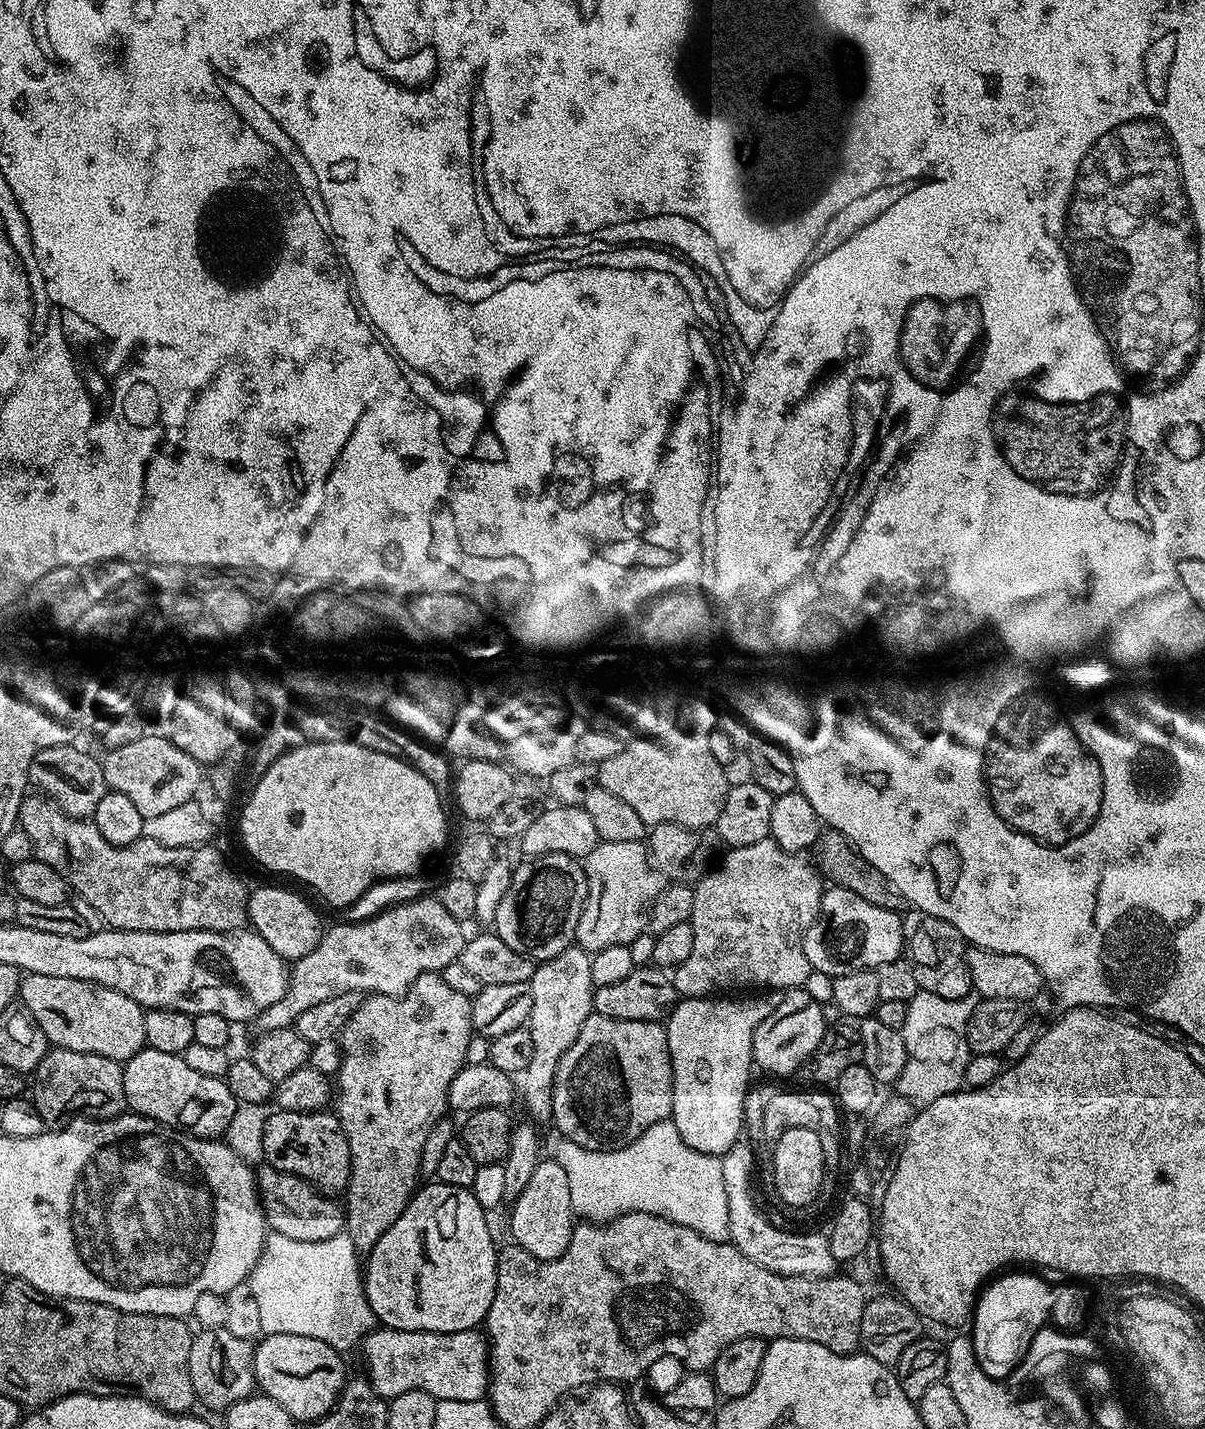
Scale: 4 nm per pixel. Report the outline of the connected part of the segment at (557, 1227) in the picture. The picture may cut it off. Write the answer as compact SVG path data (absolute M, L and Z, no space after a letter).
M544 1158L538 1166L534 1166L534 1175L526 1190L518 1194L511 1208L508 1224L516 1239L513 1240L515 1247L526 1250L539 1260L557 1260L564 1253L572 1237L574 1213L570 1202L570 1185L566 1183L566 1170L558 1166L556 1159Z

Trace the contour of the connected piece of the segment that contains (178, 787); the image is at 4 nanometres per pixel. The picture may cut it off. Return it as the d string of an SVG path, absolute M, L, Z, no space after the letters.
M145 734L142 738L138 738L138 742L130 742L127 746L113 748L107 755L108 757L103 757L102 763L109 789L118 794L126 794L126 798L130 798L130 802L134 802L134 807L145 817L167 814L169 810L174 810L193 799L202 779L202 766L199 762L190 758L186 750L178 750L178 746L174 746L174 742L167 735Z

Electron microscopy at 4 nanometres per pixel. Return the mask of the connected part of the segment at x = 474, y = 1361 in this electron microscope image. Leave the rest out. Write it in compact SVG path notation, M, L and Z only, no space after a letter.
M380 1326L363 1337L363 1348L364 1364L368 1367L366 1379L389 1402L398 1394L406 1394L406 1390L426 1390L426 1394L430 1394L437 1401L474 1402L485 1399L490 1383L488 1341L479 1331L411 1332Z

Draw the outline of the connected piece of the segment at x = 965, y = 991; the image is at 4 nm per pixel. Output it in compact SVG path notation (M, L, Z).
M913 908L907 909L901 920L905 944L904 956L910 962L914 980L918 982L920 991L947 1000L960 1000L971 995L973 987L968 968L968 948L958 930L940 918Z

